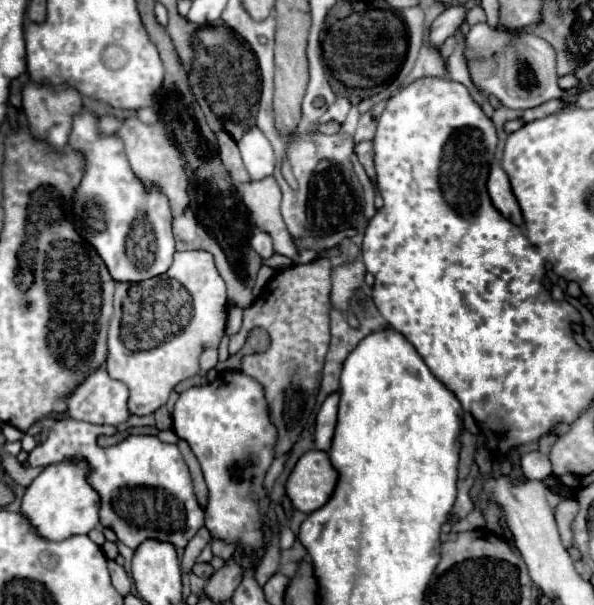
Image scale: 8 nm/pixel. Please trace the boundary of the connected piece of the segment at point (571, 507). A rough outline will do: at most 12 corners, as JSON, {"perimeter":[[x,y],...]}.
{"perimeter":[[566,496],[556,506],[556,524],[562,544],[572,546],[570,522],[578,512],[578,502]]}

